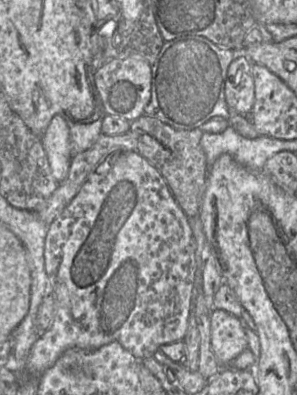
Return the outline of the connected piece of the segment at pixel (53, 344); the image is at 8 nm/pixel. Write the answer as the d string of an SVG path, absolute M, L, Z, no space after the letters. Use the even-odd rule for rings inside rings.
M133 150L115 152L109 155L85 180L80 190L65 209L48 225L44 246L44 266L56 300L56 310L52 325L42 332L26 360L28 378L40 377L50 368L59 356L69 348L97 349L111 342L118 342L136 358L151 358L162 345L182 341L189 328L189 317L196 271L196 239L190 220L174 198L161 173L144 157Z

